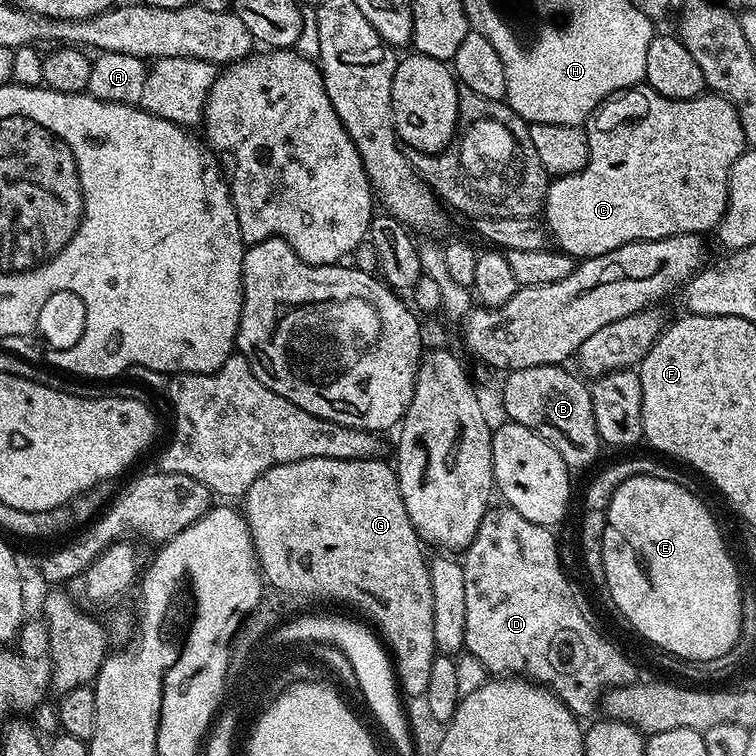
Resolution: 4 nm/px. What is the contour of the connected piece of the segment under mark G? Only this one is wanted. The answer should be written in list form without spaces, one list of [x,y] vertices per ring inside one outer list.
[[[302,458],[298,462],[286,462],[285,464],[279,464],[274,466],[270,470],[266,470],[258,478],[254,478],[254,482],[250,486],[250,490],[244,493],[242,497],[242,503],[244,503],[244,508],[242,507],[242,515],[245,522],[248,524],[248,529],[252,534],[252,541],[256,546],[256,559],[258,561],[258,567],[267,583],[273,588],[277,588],[280,591],[293,591],[295,594],[307,594],[314,602],[320,602],[320,600],[325,600],[328,604],[349,604],[356,613],[361,617],[367,618],[375,627],[378,629],[379,635],[382,637],[383,643],[386,645],[387,651],[390,653],[391,659],[394,661],[394,672],[398,677],[399,687],[402,689],[403,695],[416,696],[415,698],[420,698],[425,695],[427,686],[429,685],[430,670],[431,666],[434,665],[434,660],[438,655],[436,650],[436,643],[434,642],[434,594],[430,594],[430,576],[428,574],[428,562],[429,557],[424,556],[424,551],[426,551],[425,545],[422,543],[420,536],[416,532],[416,527],[410,522],[410,514],[406,514],[406,502],[402,502],[402,494],[400,493],[400,483],[396,477],[395,467],[391,463],[388,464],[384,461],[384,458],[373,458],[371,460],[343,460],[342,458]]]

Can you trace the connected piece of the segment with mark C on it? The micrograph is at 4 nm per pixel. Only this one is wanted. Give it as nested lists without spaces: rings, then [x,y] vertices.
[[[637,86],[627,89],[607,100],[592,113],[586,124],[588,133],[588,161],[581,172],[569,176],[555,177],[548,185],[548,193],[544,199],[542,220],[546,225],[546,232],[552,240],[556,239],[555,247],[559,251],[568,253],[573,258],[587,258],[601,256],[610,250],[618,250],[618,246],[626,246],[635,240],[657,240],[678,234],[708,234],[719,224],[728,205],[728,179],[730,166],[738,162],[738,158],[746,151],[746,141],[740,115],[736,107],[724,96],[715,94],[701,94],[692,100],[667,100],[647,86]]]

